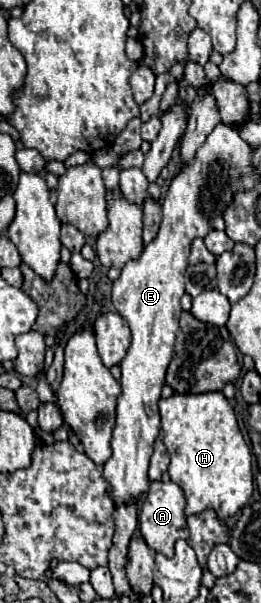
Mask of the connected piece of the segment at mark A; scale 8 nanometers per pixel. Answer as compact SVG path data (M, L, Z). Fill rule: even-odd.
M152 482L150 484L150 490L142 502L142 508L140 508L140 514L138 514L138 526L140 526L140 532L146 540L146 544L154 550L154 552L160 552L168 558L172 558L174 554L174 542L178 538L188 538L188 526L186 526L186 516L184 516L184 506L186 506L186 500L184 500L184 494L182 494L182 488L174 482Z

